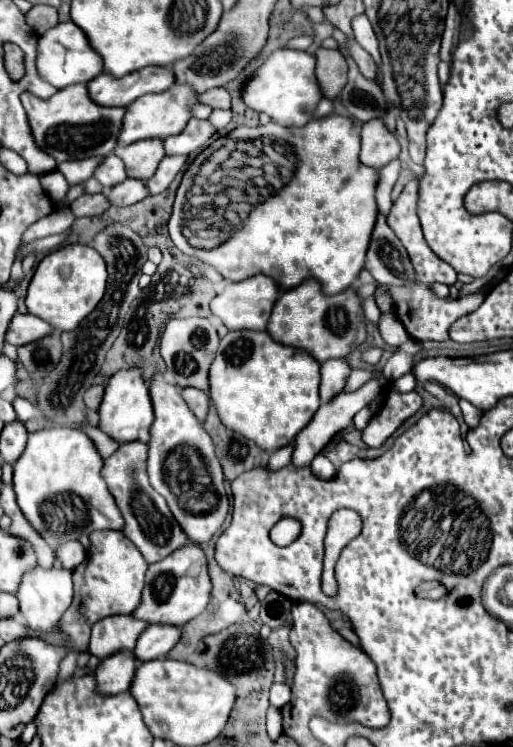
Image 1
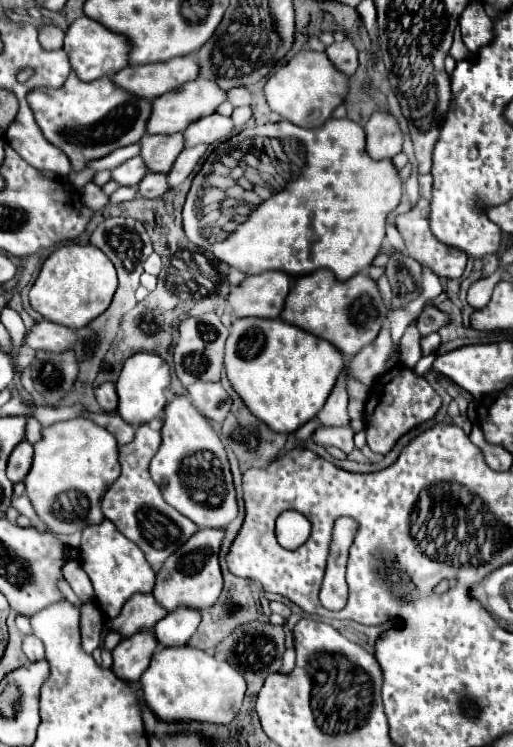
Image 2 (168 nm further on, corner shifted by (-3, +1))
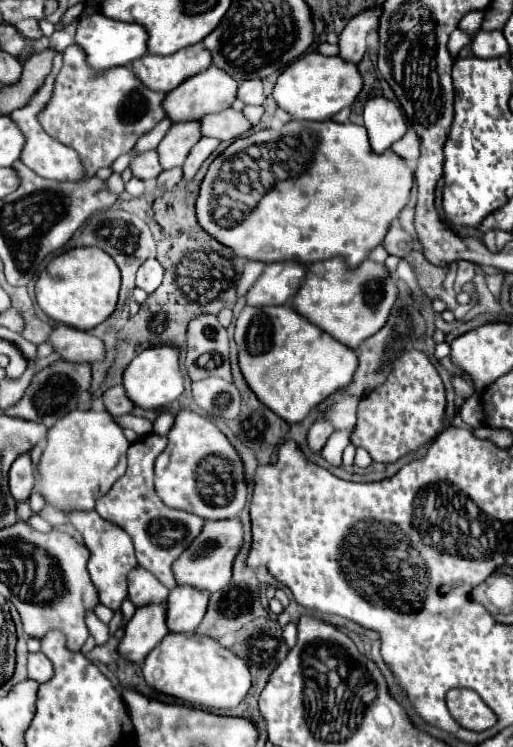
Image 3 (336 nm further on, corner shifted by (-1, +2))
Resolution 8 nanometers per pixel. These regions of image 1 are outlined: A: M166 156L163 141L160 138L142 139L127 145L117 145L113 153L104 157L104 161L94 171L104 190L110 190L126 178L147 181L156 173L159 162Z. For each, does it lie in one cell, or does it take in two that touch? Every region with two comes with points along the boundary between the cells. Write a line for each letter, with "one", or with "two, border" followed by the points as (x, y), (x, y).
A: two, border (112, 153), (115, 153), (123, 161), (125, 173), (129, 177)

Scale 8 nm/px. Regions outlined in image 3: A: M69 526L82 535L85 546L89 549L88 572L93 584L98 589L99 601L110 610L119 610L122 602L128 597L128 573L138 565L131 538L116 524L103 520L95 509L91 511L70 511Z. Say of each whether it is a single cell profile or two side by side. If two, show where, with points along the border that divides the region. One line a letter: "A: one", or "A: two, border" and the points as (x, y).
A: one

